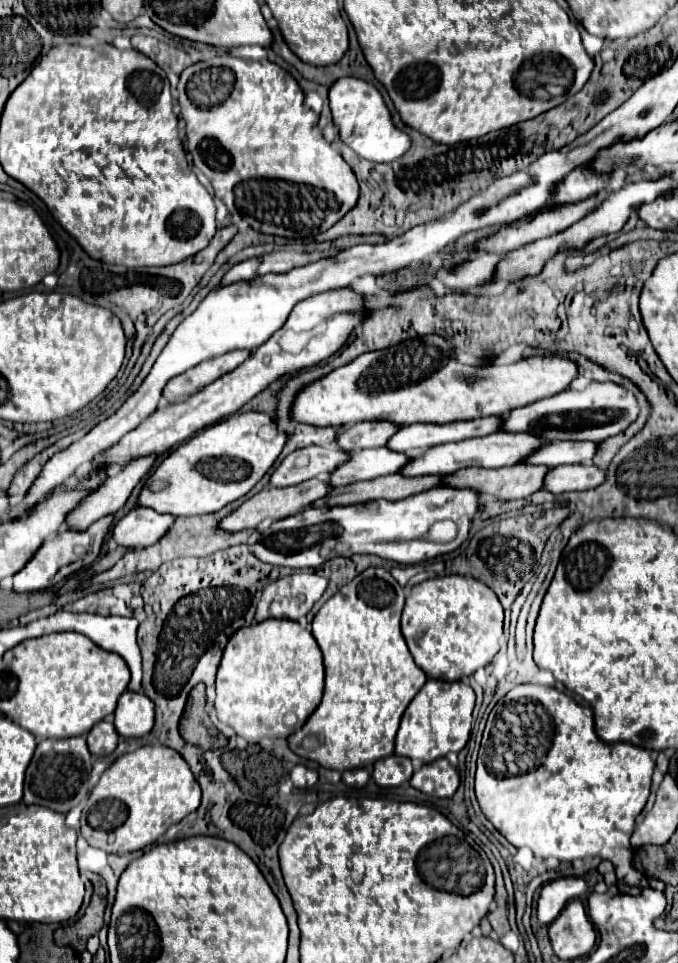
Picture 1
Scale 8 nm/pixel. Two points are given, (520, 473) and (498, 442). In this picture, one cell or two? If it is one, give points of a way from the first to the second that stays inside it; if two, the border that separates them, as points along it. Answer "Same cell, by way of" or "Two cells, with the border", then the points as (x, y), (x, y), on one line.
Two cells, with the border (441, 476), (454, 473), (454, 471), (459, 471), (465, 468), (479, 467), (484, 469), (497, 469), (500, 467), (514, 466), (516, 463), (523, 462)

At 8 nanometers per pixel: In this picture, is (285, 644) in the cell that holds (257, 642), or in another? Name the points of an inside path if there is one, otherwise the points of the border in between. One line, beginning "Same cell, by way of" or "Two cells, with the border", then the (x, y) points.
Same cell, by way of (271, 643)

